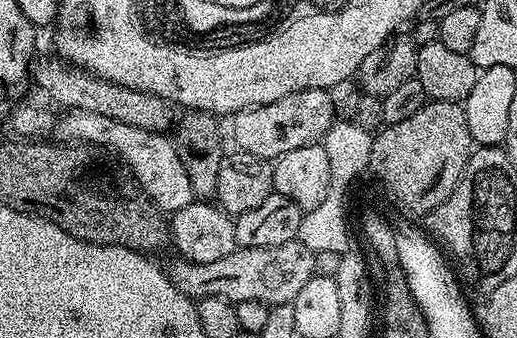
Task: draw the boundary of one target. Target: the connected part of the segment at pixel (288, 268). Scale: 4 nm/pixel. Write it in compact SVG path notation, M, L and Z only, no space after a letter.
M295 239L272 247L238 247L214 262L177 261L169 267L168 274L172 285L195 301L220 298L230 304L240 301L260 301L267 305L293 303L296 293L300 293L316 273L314 256L315 252Z

